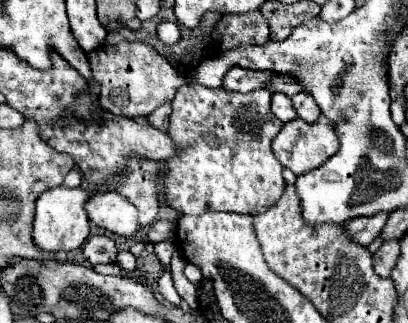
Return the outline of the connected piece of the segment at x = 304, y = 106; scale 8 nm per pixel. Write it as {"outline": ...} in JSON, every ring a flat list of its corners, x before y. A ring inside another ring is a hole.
{"outline":[[298,92,296,96,292,96,292,102,294,102,294,108,296,108,296,112,302,120,306,120,306,122,316,122,318,120,318,104,312,98,312,94]]}

